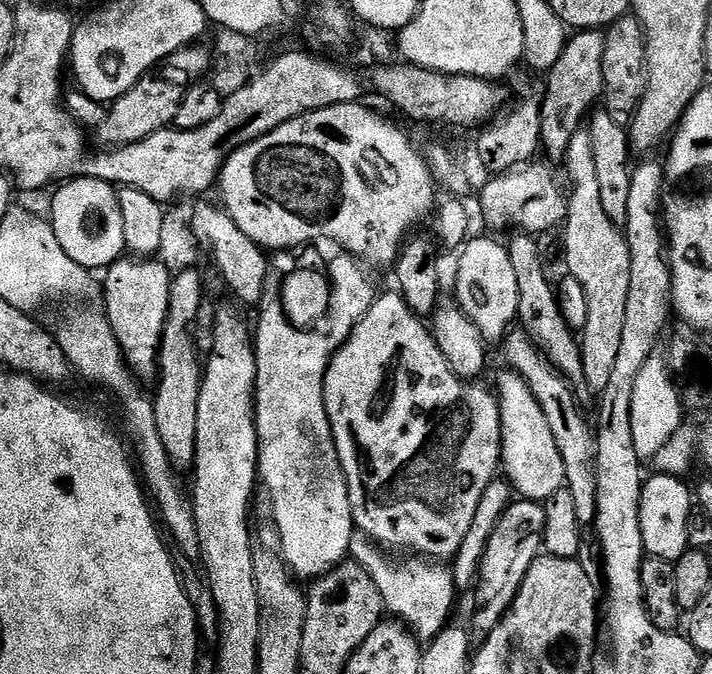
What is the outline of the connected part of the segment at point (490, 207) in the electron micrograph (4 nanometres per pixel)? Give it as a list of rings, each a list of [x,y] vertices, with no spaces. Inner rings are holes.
[[[540,162],[533,163],[527,170],[513,170],[492,178],[480,192],[480,212],[492,228],[508,228],[513,224],[513,229],[541,234],[550,231],[555,224],[557,227],[567,210],[565,189],[560,189],[555,174],[543,168]]]

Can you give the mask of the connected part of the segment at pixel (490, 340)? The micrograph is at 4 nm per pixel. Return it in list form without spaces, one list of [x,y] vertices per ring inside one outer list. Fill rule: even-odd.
[[[475,236],[459,249],[454,299],[478,328],[485,345],[499,345],[518,320],[518,274],[514,274],[510,254],[503,243],[488,236]]]

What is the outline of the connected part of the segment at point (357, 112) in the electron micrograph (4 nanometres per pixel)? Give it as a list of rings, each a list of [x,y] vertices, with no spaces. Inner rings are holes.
[[[363,103],[339,104],[307,112],[278,126],[278,130],[235,148],[218,177],[224,211],[246,238],[265,250],[296,248],[311,240],[333,240],[344,247],[341,249],[347,255],[363,258],[369,265],[395,265],[401,245],[416,230],[411,228],[433,215],[438,204],[438,185],[423,151],[408,141],[398,125],[384,119],[388,118]]]

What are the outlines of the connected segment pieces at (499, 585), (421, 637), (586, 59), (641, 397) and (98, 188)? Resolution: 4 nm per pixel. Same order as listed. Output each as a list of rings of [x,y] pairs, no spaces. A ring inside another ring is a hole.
[[[523,498],[513,499],[494,526],[494,534],[486,544],[486,554],[482,554],[480,575],[474,585],[476,609],[472,612],[472,624],[481,634],[493,632],[508,615],[526,574],[530,574],[530,566],[534,566],[544,552],[545,532],[546,510],[543,503]]]
[[[363,534],[353,535],[350,556],[372,574],[372,581],[380,592],[384,607],[393,617],[399,618],[416,634],[417,641],[431,642],[449,623],[448,615],[452,612],[452,602],[458,595],[456,581],[449,569],[437,566],[424,558],[408,558],[399,568],[391,564],[377,545]]]
[[[577,31],[575,34],[567,37],[567,44],[562,50],[561,57],[547,71],[546,79],[548,79],[548,85],[546,83],[543,85],[542,99],[540,101],[540,117],[542,118],[540,143],[545,153],[548,151],[552,156],[563,157],[567,153],[574,134],[581,131],[586,117],[593,111],[594,105],[592,103],[595,100],[597,103],[603,97],[603,49],[603,31]]]
[[[653,354],[646,366],[642,366],[638,382],[634,382],[634,402],[630,402],[630,431],[634,433],[634,450],[638,450],[641,461],[655,461],[658,450],[662,450],[662,446],[666,446],[682,427],[683,420],[680,419],[684,415],[686,409],[680,399],[680,389],[668,370],[667,359]]]
[[[89,176],[69,179],[56,190],[52,196],[50,223],[58,242],[62,242],[62,250],[74,254],[76,261],[85,266],[107,266],[121,259],[126,252],[126,237],[122,231],[119,191],[113,185]]]

